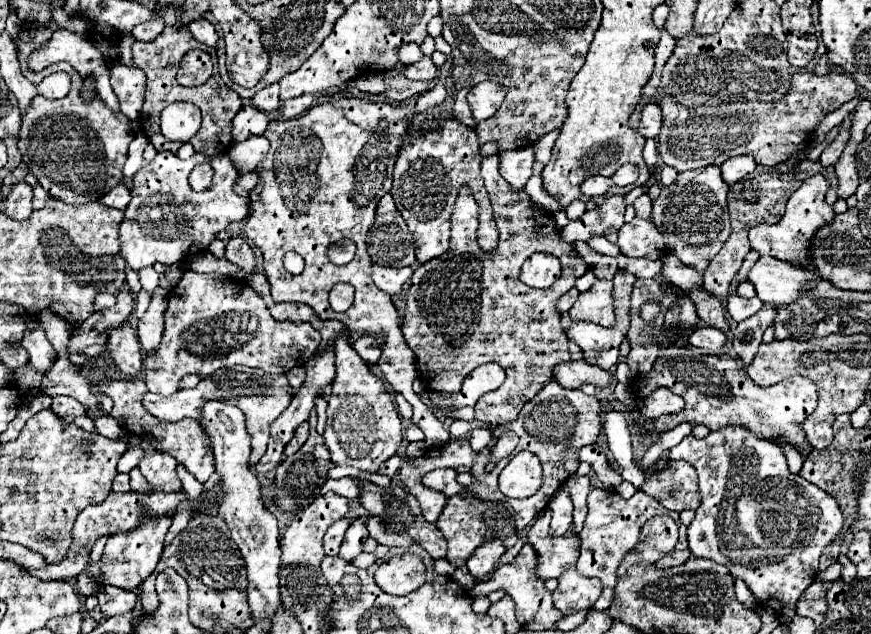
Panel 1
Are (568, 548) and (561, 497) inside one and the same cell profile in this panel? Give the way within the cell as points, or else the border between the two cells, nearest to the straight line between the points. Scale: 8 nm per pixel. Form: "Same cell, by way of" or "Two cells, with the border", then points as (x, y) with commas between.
Two cells, with the border (548, 508), (551, 509), (551, 534), (554, 537), (561, 537), (570, 533)

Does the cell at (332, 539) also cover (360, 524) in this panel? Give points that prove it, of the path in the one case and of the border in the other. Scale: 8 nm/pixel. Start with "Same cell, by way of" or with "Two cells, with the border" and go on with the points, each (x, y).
Two cells, with the border (339, 556), (339, 550), (344, 535), (346, 534), (346, 531), (348, 530), (348, 527), (350, 527), (350, 525), (352, 524), (353, 520)

